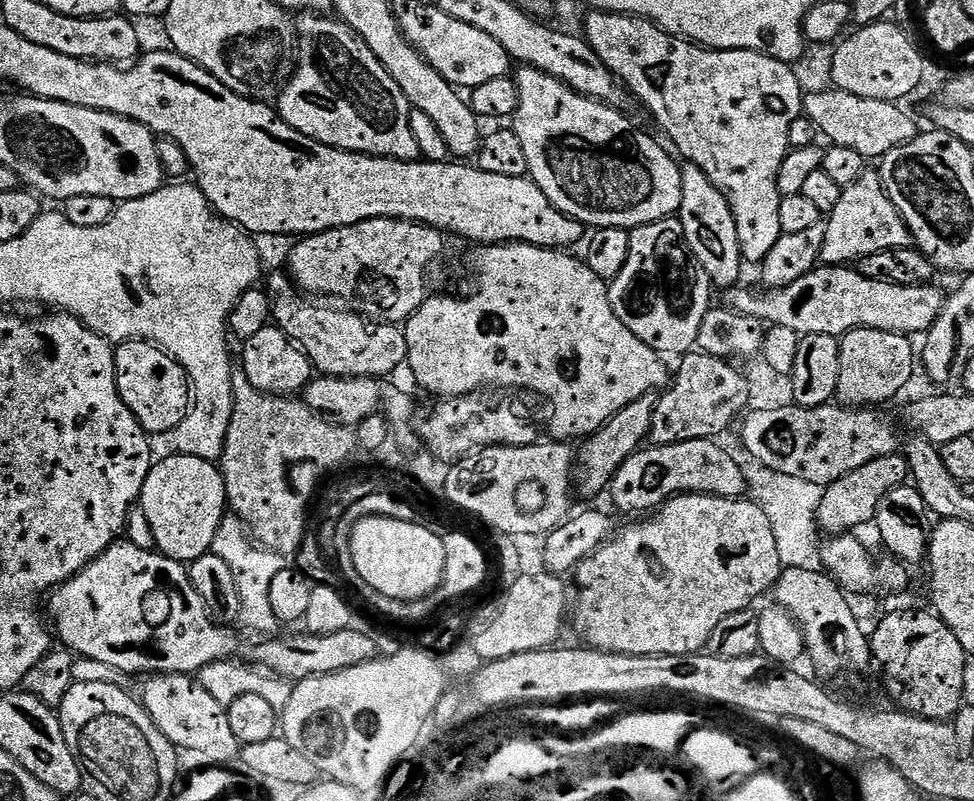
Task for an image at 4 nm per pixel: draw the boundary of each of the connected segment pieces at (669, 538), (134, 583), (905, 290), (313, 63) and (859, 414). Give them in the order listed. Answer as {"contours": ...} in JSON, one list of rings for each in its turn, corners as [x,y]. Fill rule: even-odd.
{"contours":[[[[685,494],[674,496],[655,514],[649,515],[641,524],[632,524],[615,533],[611,540],[607,540],[594,554],[590,554],[574,569],[576,584],[580,593],[575,593],[574,607],[570,612],[570,624],[576,627],[583,643],[589,648],[596,648],[599,652],[613,652],[614,654],[630,654],[631,656],[685,656],[686,654],[700,654],[708,647],[710,634],[718,627],[718,622],[735,612],[742,612],[753,607],[752,603],[763,592],[771,593],[776,587],[776,579],[782,571],[779,562],[777,541],[774,538],[770,520],[751,498],[733,498],[730,496],[706,496],[703,494]]],[[[129,542],[111,544],[97,560],[90,561],[78,575],[71,576],[65,584],[61,584],[59,588],[55,589],[55,591],[47,597],[46,604],[47,603],[49,612],[47,612],[47,615],[50,617],[51,627],[54,629],[59,643],[61,640],[61,642],[64,643],[61,645],[63,645],[67,651],[86,660],[106,662],[106,666],[123,672],[129,677],[140,675],[140,677],[143,677],[145,674],[155,674],[157,676],[199,674],[203,668],[211,664],[217,664],[219,660],[233,659],[233,657],[237,655],[236,651],[240,648],[240,640],[232,633],[233,629],[228,626],[221,626],[212,619],[206,602],[202,602],[202,594],[198,594],[198,590],[194,590],[192,580],[188,577],[188,569],[181,561],[172,560],[168,556],[161,556],[159,551],[156,550],[152,552],[150,550],[139,549],[138,546],[134,546]]],[[[817,266],[810,274],[790,282],[790,286],[769,288],[755,292],[737,286],[731,289],[730,306],[736,311],[753,316],[765,325],[786,326],[802,336],[830,334],[837,338],[855,328],[886,330],[887,332],[927,333],[938,314],[944,309],[945,293],[926,284],[898,284],[875,276],[863,276],[852,266]]],[[[328,14],[297,15],[294,20],[294,32],[298,37],[298,44],[300,40],[300,60],[298,56],[294,64],[294,71],[289,76],[288,82],[284,86],[284,91],[278,97],[280,117],[294,130],[306,134],[306,138],[316,140],[319,144],[325,144],[327,148],[340,148],[343,152],[358,152],[361,156],[388,156],[392,160],[421,159],[418,142],[414,142],[414,130],[410,130],[412,108],[409,105],[406,94],[402,94],[402,90],[398,90],[398,82],[394,82],[394,78],[390,78],[390,74],[386,74],[382,62],[378,62],[378,58],[374,58],[374,50],[370,50],[370,46],[366,46],[366,42],[362,42],[360,35],[349,24],[345,24],[343,20],[333,18]]],[[[836,402],[817,408],[793,406],[782,410],[749,411],[743,417],[744,428],[739,429],[739,434],[745,448],[750,450],[762,466],[768,467],[771,473],[790,474],[803,481],[827,486],[850,474],[850,470],[858,470],[861,466],[866,466],[866,462],[874,462],[874,458],[897,455],[899,448],[896,447],[900,440],[896,437],[896,428],[886,417],[879,416],[876,412],[879,411],[845,408]]]]}

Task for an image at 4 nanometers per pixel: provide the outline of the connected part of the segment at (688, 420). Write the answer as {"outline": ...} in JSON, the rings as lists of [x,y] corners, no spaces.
{"outline":[[[693,350],[679,364],[680,373],[677,376],[675,373],[666,390],[659,393],[654,406],[650,440],[658,448],[691,440],[711,440],[712,436],[731,429],[736,424],[736,415],[738,420],[748,408],[746,375],[735,368],[735,363]]]}

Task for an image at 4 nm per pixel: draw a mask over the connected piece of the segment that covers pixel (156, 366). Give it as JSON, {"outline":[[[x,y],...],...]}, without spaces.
{"outline":[[[126,340],[115,349],[115,354],[116,389],[122,402],[130,406],[145,432],[170,434],[186,418],[190,407],[190,385],[182,366],[147,340]]]}

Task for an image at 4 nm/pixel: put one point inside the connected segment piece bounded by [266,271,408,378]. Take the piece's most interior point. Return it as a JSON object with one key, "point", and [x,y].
{"point":[338,343]}

